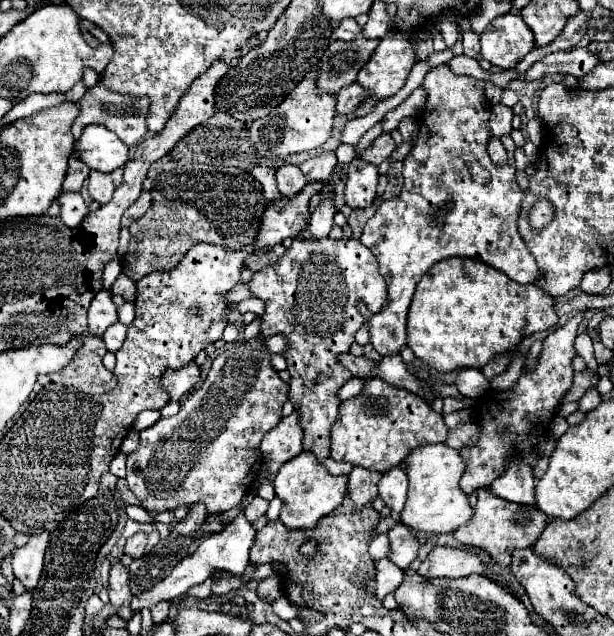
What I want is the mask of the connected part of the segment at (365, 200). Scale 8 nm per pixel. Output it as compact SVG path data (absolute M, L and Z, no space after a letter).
M353 159L347 167L345 203L351 209L369 207L375 201L375 189L377 189L377 167L363 159Z

